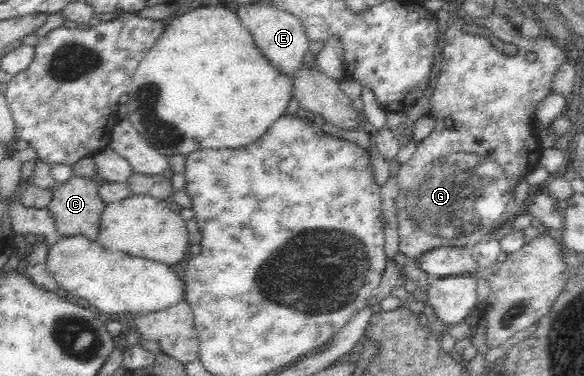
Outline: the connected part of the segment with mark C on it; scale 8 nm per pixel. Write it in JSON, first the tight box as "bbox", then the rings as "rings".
{"bbox":[47,176,106,241],"rings":[[[75,176],[53,188],[52,200],[47,207],[61,237],[82,235],[92,241],[97,240],[100,216],[106,206],[98,195],[98,187],[97,181],[91,178]]]}

